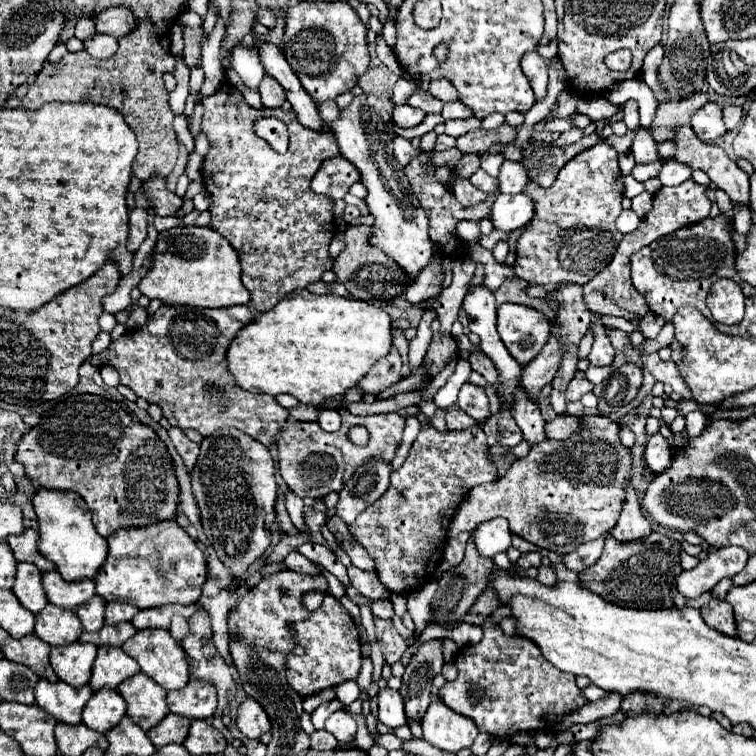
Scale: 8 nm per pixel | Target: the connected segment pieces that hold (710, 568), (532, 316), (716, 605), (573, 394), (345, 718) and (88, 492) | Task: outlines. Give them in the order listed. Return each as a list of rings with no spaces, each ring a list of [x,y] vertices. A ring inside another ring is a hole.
[[[725,546],[709,552],[693,570],[685,570],[677,576],[677,590],[685,598],[697,598],[709,592],[721,578],[731,578],[745,568],[749,552],[739,546]]]
[[[501,304],[497,310],[497,330],[509,354],[519,364],[529,364],[551,336],[551,320],[535,308],[523,304]]]
[[[711,596],[709,604],[701,608],[701,616],[711,628],[715,628],[727,636],[737,636],[735,622],[733,622],[733,608],[725,600]]]
[[[575,372],[567,388],[567,400],[579,400],[585,392],[591,392],[591,390],[593,390],[593,384],[587,380],[585,372]]]
[[[341,710],[341,712],[333,712],[327,718],[325,730],[331,732],[337,738],[337,742],[355,742],[357,722],[353,720],[353,716],[347,710]]]
[[[69,394],[65,398],[61,398],[51,410],[47,410],[41,418],[41,422],[31,428],[27,434],[25,434],[25,440],[19,440],[19,446],[17,446],[17,462],[23,464],[25,468],[25,476],[31,478],[31,480],[37,480],[41,488],[47,488],[47,490],[71,490],[71,492],[77,492],[89,506],[91,514],[93,514],[93,524],[97,528],[97,532],[101,536],[111,536],[115,530],[119,528],[143,528],[143,526],[151,526],[151,524],[159,524],[159,522],[171,522],[177,518],[177,506],[179,506],[179,480],[175,476],[175,468],[173,468],[173,462],[171,462],[171,456],[167,452],[167,446],[165,442],[157,436],[157,432],[135,420],[133,416],[129,416],[121,404],[117,402],[111,402],[111,400],[105,400],[101,396],[95,396],[95,394]]]

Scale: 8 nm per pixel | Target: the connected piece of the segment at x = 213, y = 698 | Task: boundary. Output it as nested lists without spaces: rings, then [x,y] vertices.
[[[191,680],[185,688],[167,692],[167,706],[173,714],[209,720],[217,710],[217,690],[209,682]]]

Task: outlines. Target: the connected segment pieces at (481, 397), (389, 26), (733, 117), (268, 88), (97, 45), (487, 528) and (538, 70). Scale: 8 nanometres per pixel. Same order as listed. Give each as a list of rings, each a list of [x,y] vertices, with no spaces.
[[[465,382],[459,390],[457,404],[463,412],[467,412],[475,420],[485,420],[491,416],[489,414],[489,400],[487,400],[485,388],[481,388],[481,386]]]
[[[387,18],[387,22],[385,22],[382,29],[382,35],[388,46],[393,51],[393,47],[396,42],[396,29],[394,21],[391,20],[391,18]]]
[[[725,106],[723,108],[723,120],[725,120],[725,126],[727,130],[733,130],[739,126],[743,118],[743,108],[741,106]]]
[[[271,76],[263,78],[263,82],[259,86],[259,94],[261,94],[263,106],[267,106],[267,108],[277,108],[285,102],[285,92],[283,92],[281,84]]]
[[[93,34],[85,40],[85,50],[93,58],[111,58],[117,52],[117,38],[105,34]]]
[[[493,518],[477,526],[475,544],[481,556],[493,558],[511,546],[511,530],[505,518]]]
[[[533,50],[533,52],[523,56],[521,68],[523,68],[523,74],[531,82],[531,88],[535,92],[535,100],[537,102],[545,100],[545,96],[547,96],[547,82],[549,82],[549,78],[547,78],[547,62],[537,54],[537,50]]]

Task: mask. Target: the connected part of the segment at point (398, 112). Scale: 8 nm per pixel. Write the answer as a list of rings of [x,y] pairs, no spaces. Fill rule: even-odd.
[[[399,104],[393,110],[393,122],[401,128],[413,128],[417,124],[421,124],[421,120],[425,118],[425,112],[409,106],[409,104]]]

